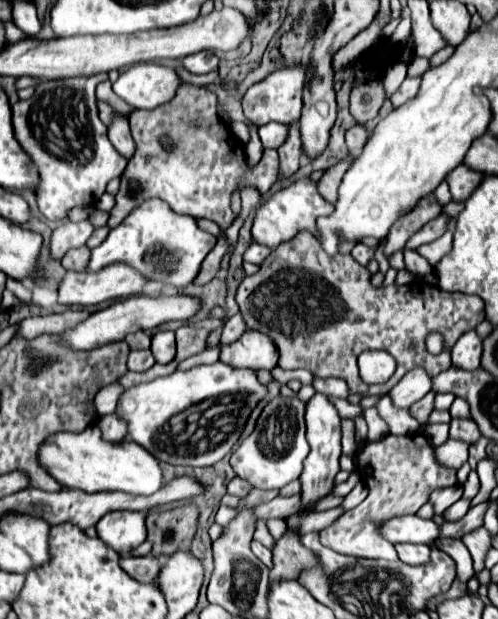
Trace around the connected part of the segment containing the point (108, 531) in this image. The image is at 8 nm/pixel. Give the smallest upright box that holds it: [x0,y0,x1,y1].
[97,512,147,554]

